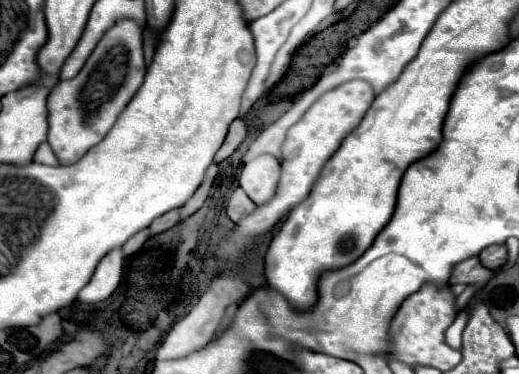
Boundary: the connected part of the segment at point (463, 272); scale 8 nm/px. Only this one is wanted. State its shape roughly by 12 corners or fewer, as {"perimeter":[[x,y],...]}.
{"perimeter":[[467,258],[451,276],[451,284],[483,286],[491,272],[479,258]]}

